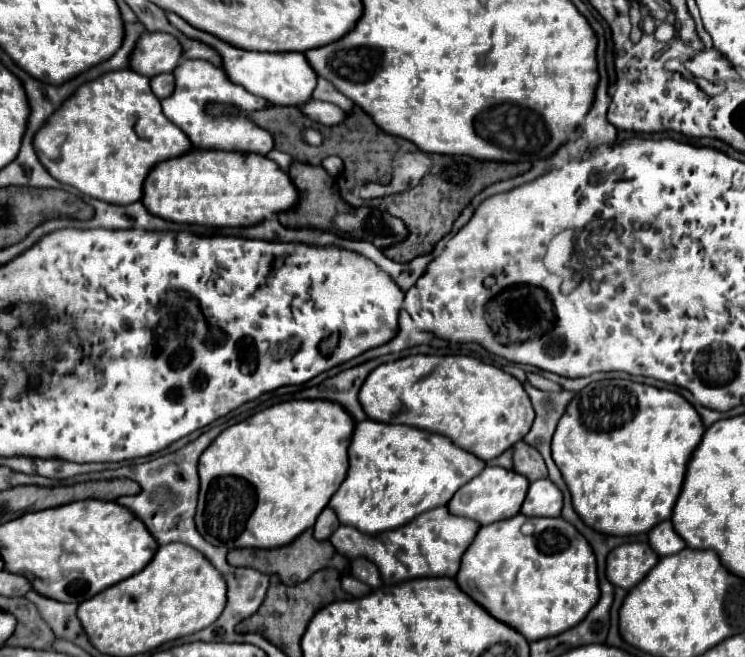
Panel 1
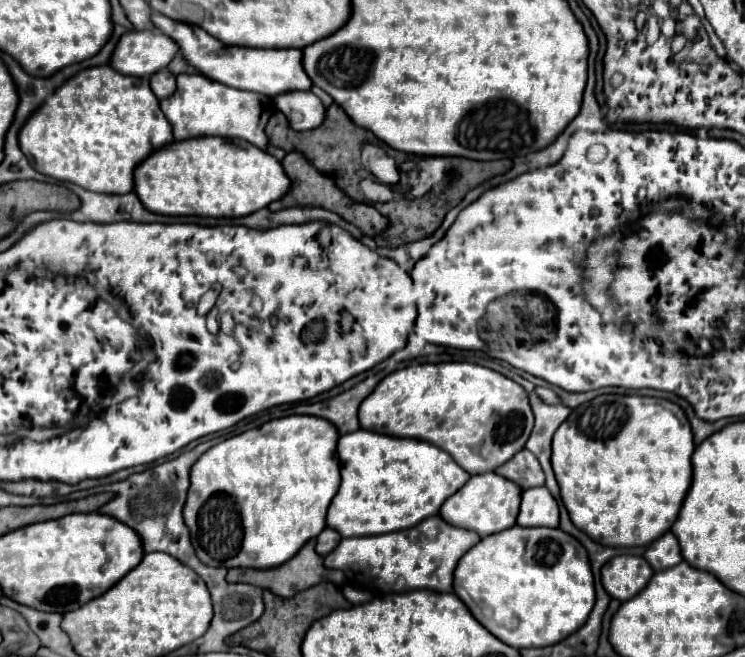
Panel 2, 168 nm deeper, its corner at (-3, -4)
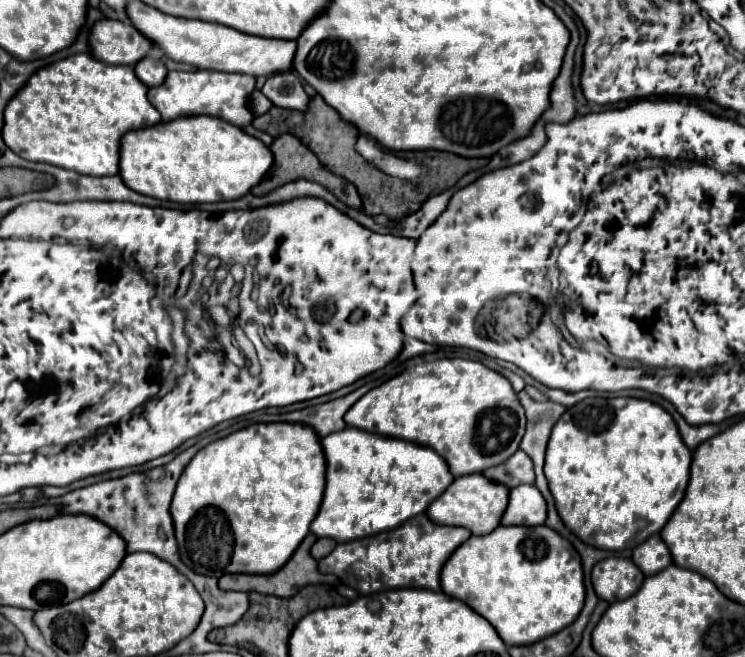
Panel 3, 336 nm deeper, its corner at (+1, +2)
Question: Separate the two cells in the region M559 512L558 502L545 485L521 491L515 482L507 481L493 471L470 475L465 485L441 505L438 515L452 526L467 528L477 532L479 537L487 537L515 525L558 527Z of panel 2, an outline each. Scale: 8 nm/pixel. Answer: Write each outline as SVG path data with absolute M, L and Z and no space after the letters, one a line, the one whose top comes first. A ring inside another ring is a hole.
M494 471L470 475L465 485L441 505L438 515L452 526L467 528L477 532L479 537L487 537L516 525L521 493L515 482L499 477Z
M545 485L522 490L521 499L516 525L526 528L559 526L558 502Z

